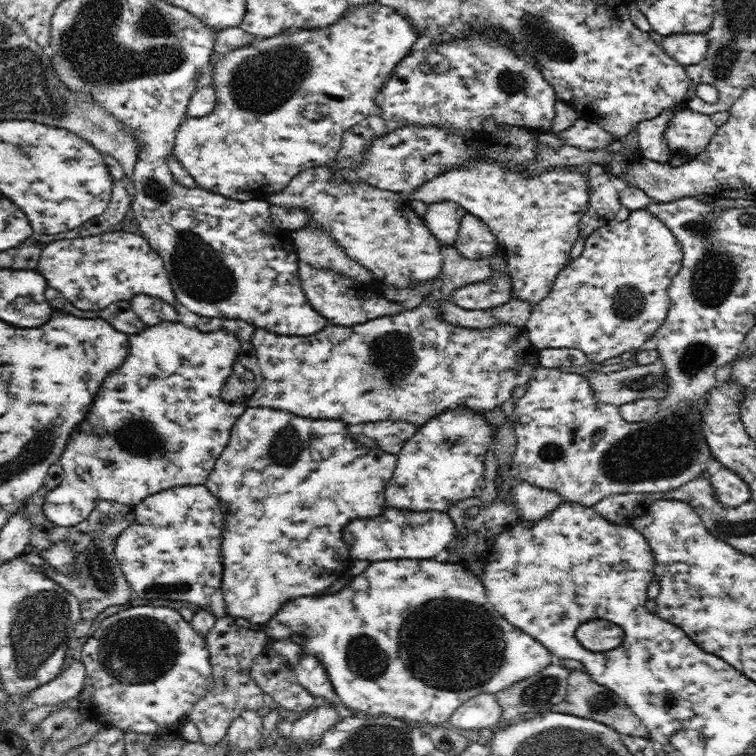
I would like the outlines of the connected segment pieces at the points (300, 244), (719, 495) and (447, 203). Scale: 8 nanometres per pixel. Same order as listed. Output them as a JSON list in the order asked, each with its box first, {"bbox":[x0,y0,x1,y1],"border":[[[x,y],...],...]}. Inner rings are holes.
[{"bbox":[291,225,374,284],"border":[[[306,225],[292,230],[291,236],[297,256],[302,261],[314,267],[332,267],[364,284],[374,279],[372,271],[350,258],[337,241],[322,228],[311,228],[310,225]]]},{"bbox":[708,467,752,508],"border":[[[722,467],[708,477],[715,497],[724,508],[736,508],[752,498],[750,487],[729,468]]]},{"bbox":[423,200,465,245],"border":[[[440,200],[427,205],[423,219],[432,235],[443,245],[453,245],[458,236],[465,208],[451,200]]]}]

